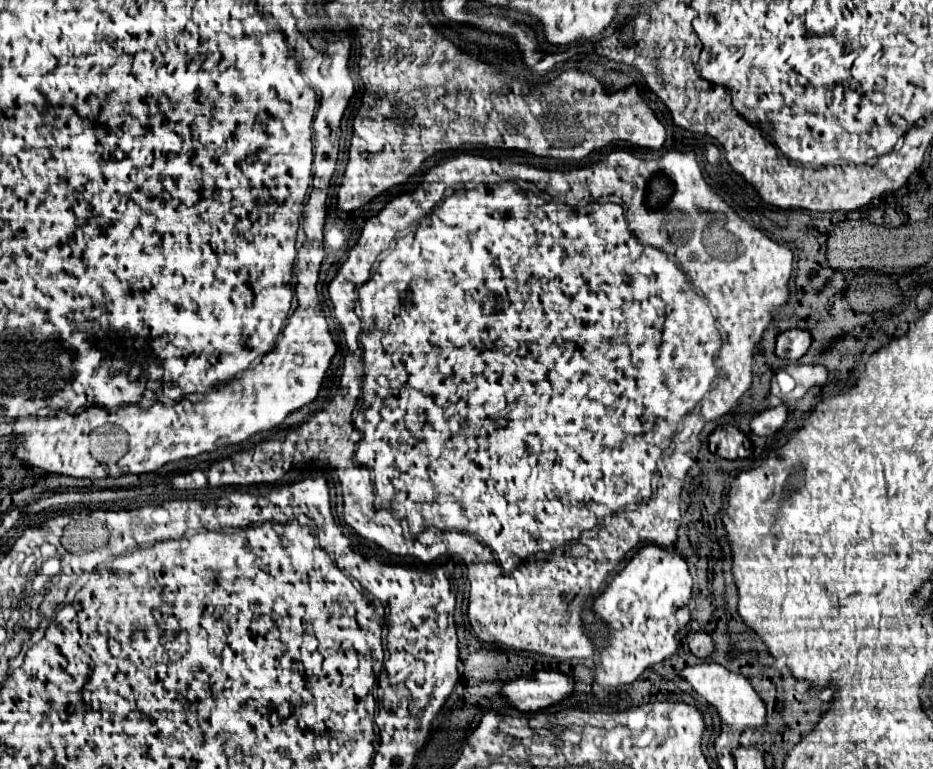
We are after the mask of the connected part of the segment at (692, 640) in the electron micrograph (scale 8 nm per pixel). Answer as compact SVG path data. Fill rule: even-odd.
M702 631L688 635L688 647L698 659L712 659L714 649L716 649L712 637L708 633L702 633Z

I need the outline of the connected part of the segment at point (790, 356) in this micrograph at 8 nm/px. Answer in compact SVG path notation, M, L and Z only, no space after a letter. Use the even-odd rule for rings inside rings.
M788 329L778 335L776 341L776 355L788 361L798 361L802 355L808 353L812 345L812 335L802 329Z

